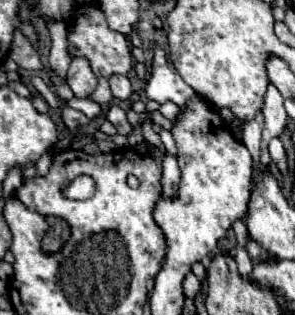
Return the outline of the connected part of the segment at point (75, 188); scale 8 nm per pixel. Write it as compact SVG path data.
M85 175L77 177L63 191L65 197L73 200L84 200L90 198L94 193L94 180L91 177Z

